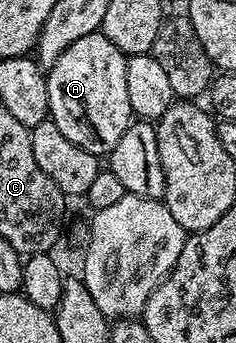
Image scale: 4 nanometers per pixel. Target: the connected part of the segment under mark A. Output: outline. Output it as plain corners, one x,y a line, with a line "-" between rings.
96,31
77,39
64,51
61,59
46,70
49,91
49,119
61,127
65,139
73,139
77,147
96,155
110,155
117,147
117,139
125,135
131,126
133,114
129,107
129,94
125,88
125,63
127,57
101,31

